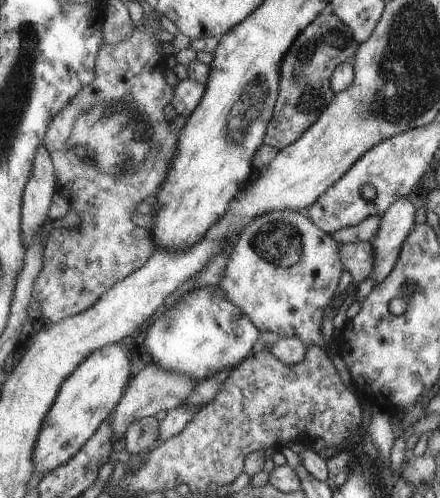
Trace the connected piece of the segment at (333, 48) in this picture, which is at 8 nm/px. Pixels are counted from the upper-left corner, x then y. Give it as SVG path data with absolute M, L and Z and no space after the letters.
M331 8L305 28L283 60L280 94L264 145L281 151L297 142L319 120L336 96L331 86L335 68L345 61L352 61L359 48L353 30Z

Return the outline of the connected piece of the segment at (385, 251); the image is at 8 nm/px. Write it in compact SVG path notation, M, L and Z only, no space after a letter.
M402 197L382 217L378 233L371 239L375 244L375 268L371 279L377 283L383 282L395 270L403 244L415 228L415 212L415 204Z

